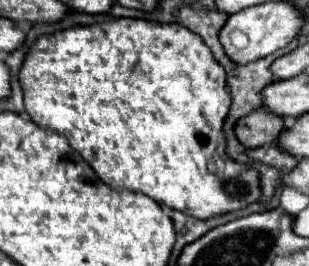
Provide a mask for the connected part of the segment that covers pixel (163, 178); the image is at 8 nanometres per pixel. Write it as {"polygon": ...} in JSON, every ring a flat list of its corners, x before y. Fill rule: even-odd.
{"polygon":[[112,19,112,21,96,23,90,27,72,27,72,29,48,35,48,37,44,35,34,43,32,51,26,55,26,61,20,71,20,85,24,89,26,113,32,117,32,121,50,133,64,135,70,147,74,147,74,151,78,151,86,159,86,163,96,171,96,175,104,183,108,183,108,187,112,189,128,189,128,191,144,193,156,203,162,203,170,209,176,209,200,221,216,217,216,215,224,215,230,211,240,211,248,207,250,203,260,201,260,193,262,193,260,173,254,167,238,165,226,155,226,137,222,133,222,125,228,117,230,103,232,103,228,87,226,87,226,71,214,59,206,43,182,25,160,25,160,23,152,23,144,19]]}

